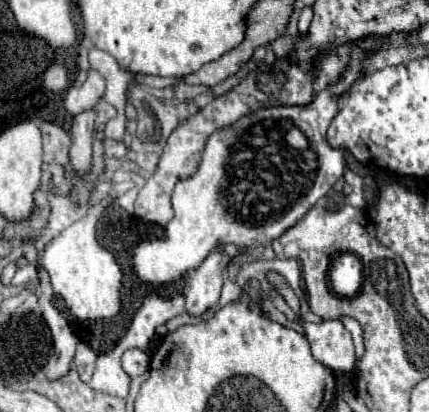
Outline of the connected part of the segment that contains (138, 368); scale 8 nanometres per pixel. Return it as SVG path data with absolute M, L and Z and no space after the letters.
M132 348L132 350L126 350L122 354L122 368L128 376L140 376L146 372L148 368L148 362L150 362L150 356L144 352L144 350L138 350L138 348Z

